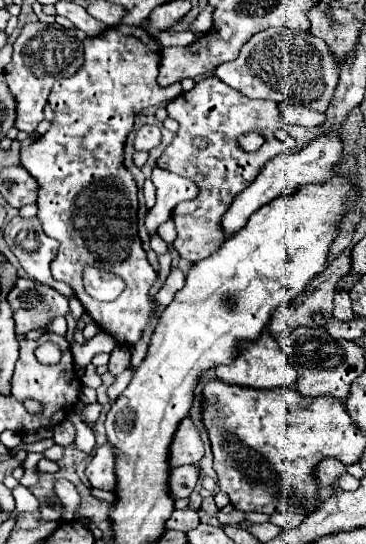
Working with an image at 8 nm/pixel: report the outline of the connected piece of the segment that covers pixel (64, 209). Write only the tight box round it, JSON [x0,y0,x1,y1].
[21,25,183,345]

